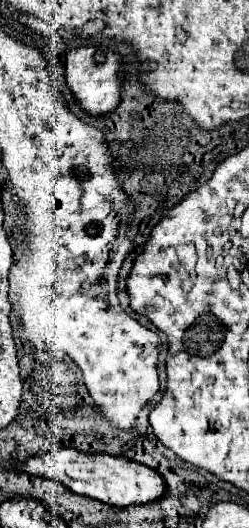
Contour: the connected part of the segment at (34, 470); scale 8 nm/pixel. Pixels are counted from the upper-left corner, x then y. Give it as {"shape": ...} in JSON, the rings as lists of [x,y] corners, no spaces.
{"shape":[[[60,448],[56,452],[32,456],[26,462],[18,464],[18,468],[32,476],[46,476],[46,478],[60,480],[64,486],[68,486],[76,494],[82,494],[112,506],[150,504],[166,496],[166,482],[156,470],[126,458],[110,456],[110,454],[82,454],[72,448]]]}

